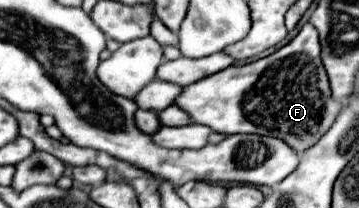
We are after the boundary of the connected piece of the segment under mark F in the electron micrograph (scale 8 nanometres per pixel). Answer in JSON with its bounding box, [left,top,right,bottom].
[175,24,343,154]

